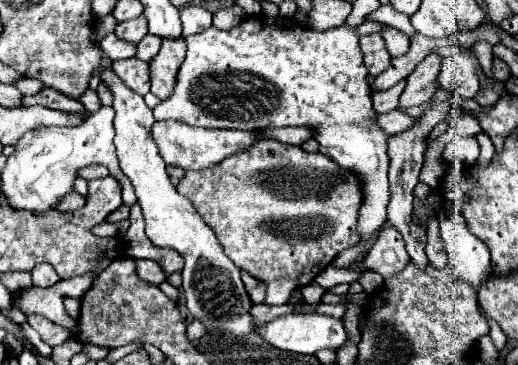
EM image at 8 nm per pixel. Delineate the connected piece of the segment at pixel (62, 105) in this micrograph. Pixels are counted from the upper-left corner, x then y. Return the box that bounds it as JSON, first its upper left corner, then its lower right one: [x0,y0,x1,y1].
[23,89,87,115]

